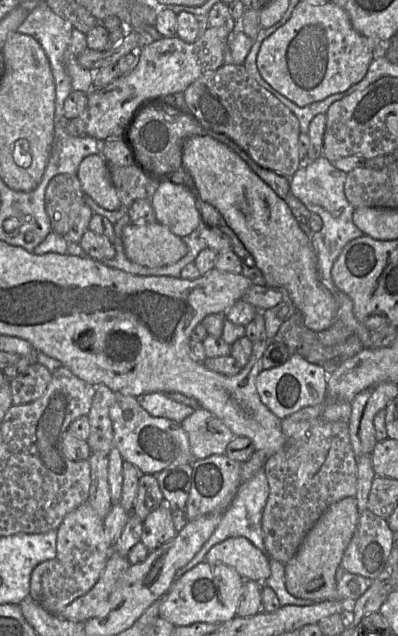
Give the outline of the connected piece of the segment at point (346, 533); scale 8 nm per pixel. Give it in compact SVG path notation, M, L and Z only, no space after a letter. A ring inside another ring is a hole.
M354 497L331 504L303 540L296 555L284 565L285 585L294 597L319 602L336 600L336 571L359 522L360 513Z

